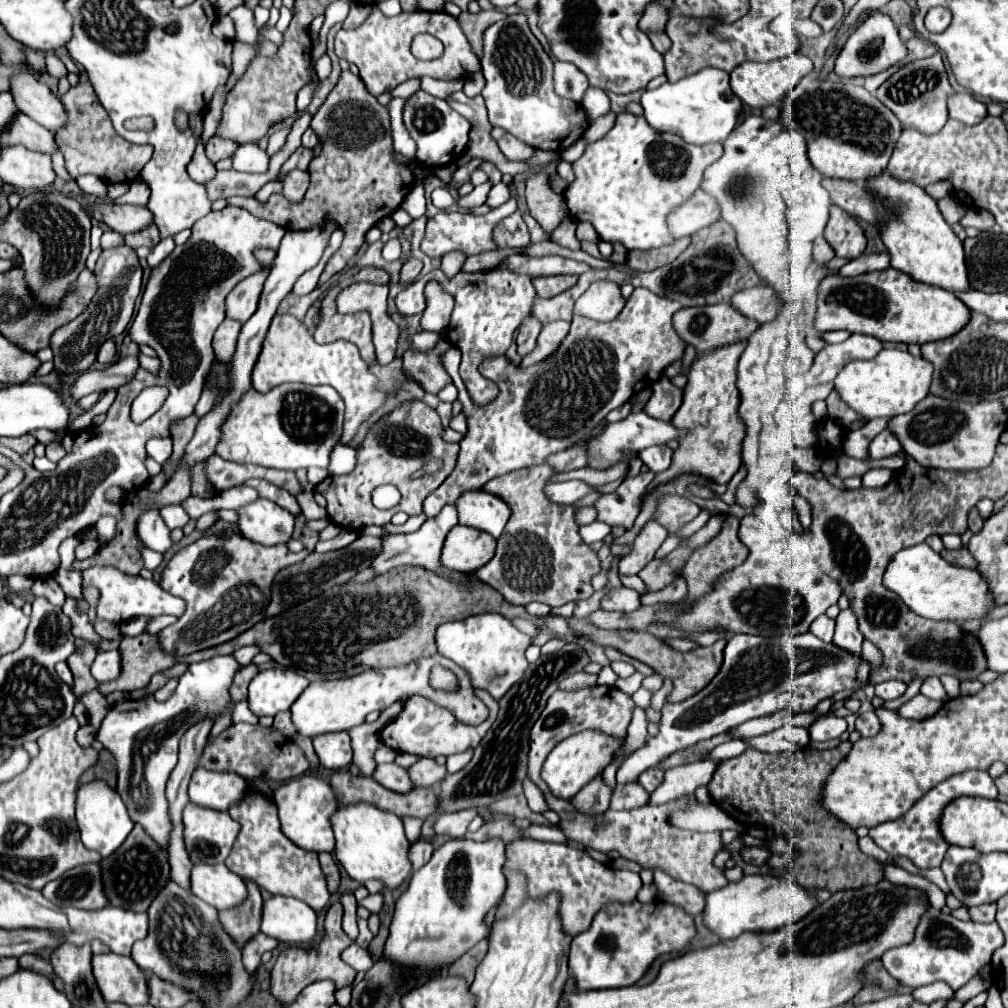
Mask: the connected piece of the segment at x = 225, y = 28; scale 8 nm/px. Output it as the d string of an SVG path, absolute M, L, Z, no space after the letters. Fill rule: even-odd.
M219 17L219 21L213 25L213 35L221 39L233 39L235 37L235 27L229 17Z

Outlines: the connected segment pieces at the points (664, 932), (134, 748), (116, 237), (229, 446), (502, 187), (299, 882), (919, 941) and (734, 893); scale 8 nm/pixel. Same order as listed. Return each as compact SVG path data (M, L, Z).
M633 901L629 905L609 903L601 909L601 913L597 913L591 927L575 935L571 941L569 971L575 979L575 989L589 991L629 987L645 975L655 957L685 949L693 935L693 917L677 905L667 905L661 901Z
M217 655L207 661L191 663L189 669L179 677L179 685L173 695L159 703L153 695L143 699L127 699L113 705L97 733L97 739L111 751L117 761L117 793L125 801L129 815L135 823L141 823L143 829L159 843L167 845L171 823L167 815L165 783L169 773L177 765L179 737L197 721L213 717L213 723L231 713L233 723L257 723L257 717L249 711L247 701L233 701L229 687L233 675L239 671L239 663L233 655Z
M108 230L103 233L101 237L101 247L103 249L111 249L111 247L119 247L124 244L124 238L119 233L115 233L113 230Z
M283 383L273 387L269 393L261 395L249 389L239 403L233 405L229 421L223 425L223 437L215 453L233 463L253 463L261 467L273 467L283 471L297 471L309 467L329 467L331 451L341 441L343 435L343 401L341 395L329 385L303 385L303 383Z
M497 183L491 191L489 191L489 199L487 199L487 205L489 207L499 207L503 203L509 201L509 185L507 183Z
M247 789L243 799L231 805L229 815L237 823L241 823L239 837L233 845L231 855L225 861L225 865L231 871L235 871L241 879L251 879L253 883L259 885L259 889L267 889L271 895L301 899L317 913L329 905L331 893L321 873L317 853L297 847L291 839L283 835L275 801L271 801L267 795L255 789Z
M927 905L927 911L921 915L921 921L915 929L915 937L909 945L895 947L883 953L885 969L907 987L921 987L935 981L947 983L953 991L963 987L977 969L991 961L991 955L997 947L1003 945L1003 933L997 923L973 923L959 921L943 911L935 911Z
M745 875L737 883L729 883L705 895L703 925L719 935L721 941L737 939L741 933L771 933L785 925L797 923L815 907L815 899L797 883L771 875Z

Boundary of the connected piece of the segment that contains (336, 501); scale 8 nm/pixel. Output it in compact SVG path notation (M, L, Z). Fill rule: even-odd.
M411 401L383 417L379 423L375 423L363 441L363 445L357 449L359 453L359 463L349 475L329 475L325 481L315 485L315 491L321 493L327 499L327 511L329 519L335 525L341 525L345 529L359 531L369 525L387 525L391 517L397 511L405 511L407 515L421 515L423 511L423 501L425 497L435 491L455 469L457 463L457 453L459 445L457 443L447 443L443 437L443 425L441 417L437 415L435 409L427 407L421 401ZM427 455L441 457L445 461L445 467L441 473L433 477L417 477L411 479L415 471L421 469L423 461ZM391 483L399 487L401 491L401 503L393 509L377 509L371 501L371 493L377 485Z

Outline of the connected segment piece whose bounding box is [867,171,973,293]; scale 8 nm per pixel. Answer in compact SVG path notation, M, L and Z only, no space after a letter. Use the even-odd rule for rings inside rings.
M881 173L879 177L867 181L869 189L875 191L875 195L893 207L897 207L891 221L881 225L881 239L889 251L893 269L899 269L907 275L911 275L915 281L937 285L941 289L947 289L951 293L967 293L973 291L967 265L965 265L965 251L961 239L953 233L953 229L945 223L941 211L937 209L935 199L931 199L921 187L913 183L901 183L889 173Z

